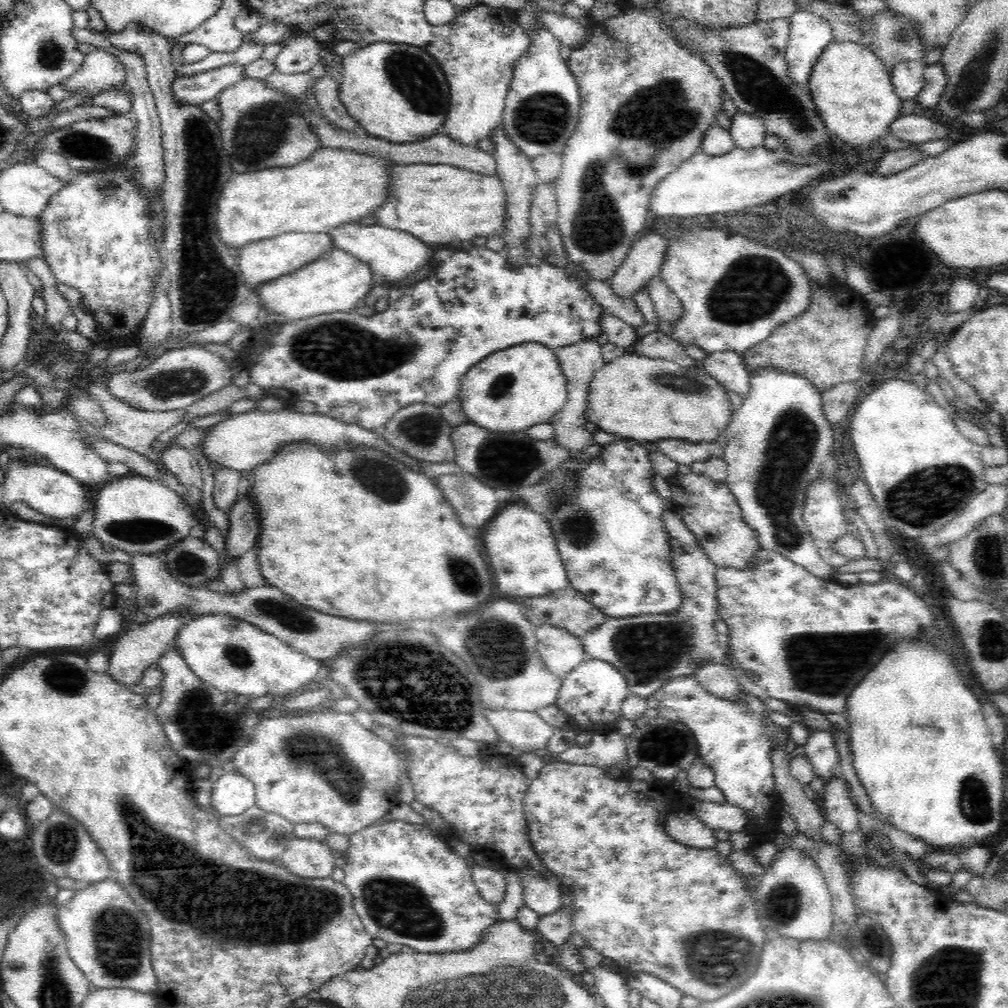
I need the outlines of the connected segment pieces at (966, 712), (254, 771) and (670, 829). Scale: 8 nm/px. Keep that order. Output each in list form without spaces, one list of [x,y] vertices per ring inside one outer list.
[[[902,640],[894,645],[878,661],[866,680],[848,695],[845,710],[848,712],[849,747],[853,756],[853,766],[865,788],[866,794],[870,797],[876,814],[881,819],[888,819],[892,826],[898,830],[904,830],[914,837],[924,840],[934,849],[952,852],[962,845],[981,845],[986,838],[992,838],[1002,828],[1002,798],[1004,798],[1004,762],[1002,762],[1003,751],[996,749],[992,743],[991,733],[984,721],[978,698],[970,692],[970,688],[962,682],[958,668],[954,666],[952,658],[934,647],[926,640]]]
[[[332,701],[310,709],[271,715],[256,726],[246,746],[236,751],[234,771],[255,784],[255,804],[266,812],[276,813],[294,823],[319,822],[331,833],[350,836],[378,822],[399,803],[398,779],[403,763],[392,745],[363,727],[350,713],[332,711]]]
[[[687,811],[668,813],[663,822],[663,829],[674,841],[694,849],[714,849],[718,843],[714,830]]]

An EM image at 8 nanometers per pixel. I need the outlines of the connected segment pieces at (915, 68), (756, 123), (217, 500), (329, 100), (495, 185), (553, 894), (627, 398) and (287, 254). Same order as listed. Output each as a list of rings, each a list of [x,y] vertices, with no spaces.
[[[902,61],[892,69],[892,85],[895,93],[904,100],[914,100],[924,89],[925,63]]]
[[[740,109],[731,118],[731,135],[736,148],[752,150],[764,145],[764,121],[758,115],[746,114]]]
[[[216,468],[214,470],[214,480],[217,486],[214,487],[214,504],[217,509],[233,509],[240,492],[243,490],[242,471],[231,468]]]
[[[330,75],[316,79],[314,84],[314,96],[321,108],[323,116],[332,125],[346,131],[353,131],[359,126],[359,122],[348,114],[346,107],[340,102],[340,86]]]
[[[395,164],[390,168],[390,198],[374,215],[378,225],[403,230],[438,248],[467,246],[478,236],[504,232],[506,193],[498,175],[486,176],[448,164]]]
[[[524,866],[517,870],[524,887],[526,906],[544,916],[556,912],[561,907],[561,889],[550,884],[549,879],[535,870]]]
[[[625,352],[612,362],[604,363],[591,382],[589,406],[585,419],[596,424],[599,430],[610,432],[622,439],[657,442],[677,438],[693,443],[712,442],[728,426],[734,409],[726,394],[727,388],[710,376],[701,365],[684,368],[663,358],[650,358],[636,352]]]
[[[288,232],[241,246],[236,257],[241,273],[252,289],[274,278],[294,272],[320,258],[321,254],[334,249],[330,235],[326,233]]]

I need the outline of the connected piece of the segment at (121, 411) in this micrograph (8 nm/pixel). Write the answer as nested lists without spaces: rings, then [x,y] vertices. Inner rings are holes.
[[[102,378],[89,382],[88,385],[85,385],[85,388],[99,401],[99,404],[103,408],[103,416],[105,416],[105,420],[107,420],[107,423],[99,430],[101,436],[105,436],[107,440],[114,444],[133,450],[149,458],[149,460],[153,460],[156,464],[163,464],[161,455],[156,453],[150,445],[156,442],[156,438],[158,438],[164,430],[172,428],[172,426],[183,420],[183,416],[185,415],[183,408],[164,412],[144,412],[130,408],[129,404],[120,401],[109,393],[106,381]]]

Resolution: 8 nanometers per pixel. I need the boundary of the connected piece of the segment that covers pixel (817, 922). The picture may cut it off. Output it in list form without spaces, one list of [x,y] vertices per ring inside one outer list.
[[[782,848],[773,857],[772,862],[765,867],[765,872],[754,886],[753,897],[758,907],[761,923],[770,934],[795,938],[801,941],[819,941],[828,938],[834,924],[832,897],[823,870],[807,854],[797,848]]]

